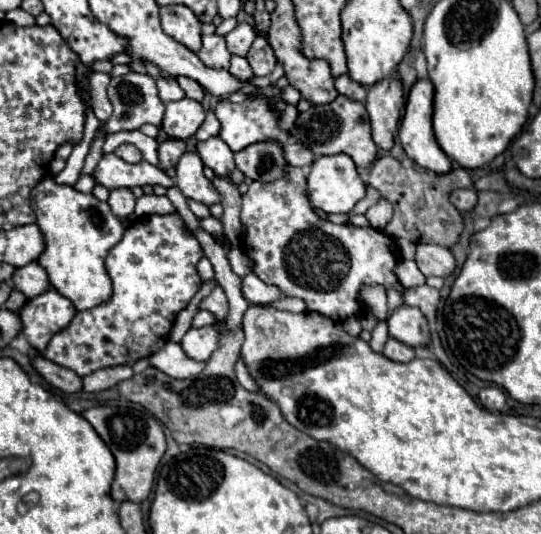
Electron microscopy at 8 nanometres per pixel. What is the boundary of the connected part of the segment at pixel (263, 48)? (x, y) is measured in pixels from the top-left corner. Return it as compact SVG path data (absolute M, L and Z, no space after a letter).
M259 36L255 38L255 42L253 42L253 46L251 46L251 50L249 50L249 54L245 58L251 64L255 76L267 76L267 74L271 74L271 70L277 64L273 48L269 46L269 42L265 38L259 38Z

